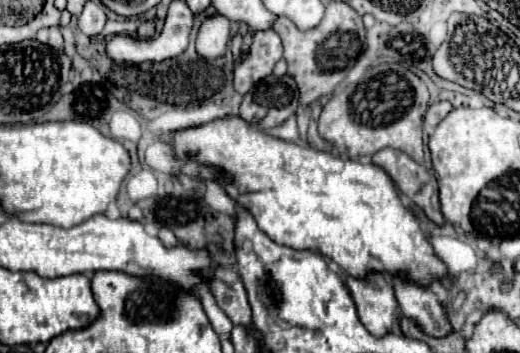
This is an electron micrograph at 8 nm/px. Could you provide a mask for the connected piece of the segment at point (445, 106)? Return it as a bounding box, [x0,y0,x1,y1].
[425,101,451,127]

